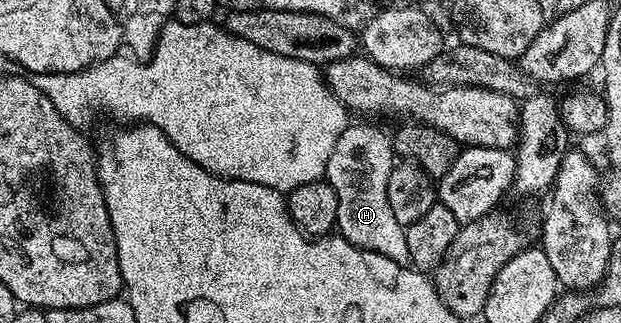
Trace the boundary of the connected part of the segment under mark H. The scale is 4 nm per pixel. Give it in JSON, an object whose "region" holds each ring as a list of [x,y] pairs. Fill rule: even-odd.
{"region":[[[350,123],[339,134],[339,142],[335,142],[327,162],[324,179],[335,190],[335,198],[339,198],[336,231],[365,252],[383,254],[391,262],[408,265],[406,225],[395,219],[391,202],[387,202],[387,182],[395,166],[393,141],[373,125],[376,123],[365,123],[369,124]]]}

